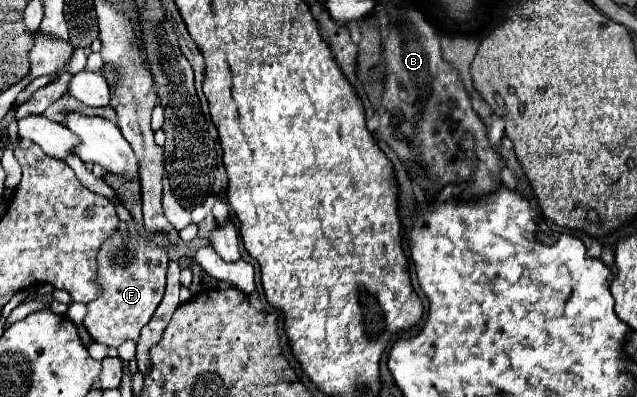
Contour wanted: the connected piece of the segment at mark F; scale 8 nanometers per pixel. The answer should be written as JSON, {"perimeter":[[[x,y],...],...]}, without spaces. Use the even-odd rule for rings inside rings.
{"perimeter":[[[120,230],[106,240],[100,248],[98,280],[102,294],[88,304],[88,314],[84,320],[90,336],[106,346],[118,348],[126,340],[138,342],[140,330],[148,324],[154,310],[158,308],[164,286],[166,286],[166,268],[168,268],[166,250],[158,248],[152,240],[138,238],[136,234],[124,236]]]}

